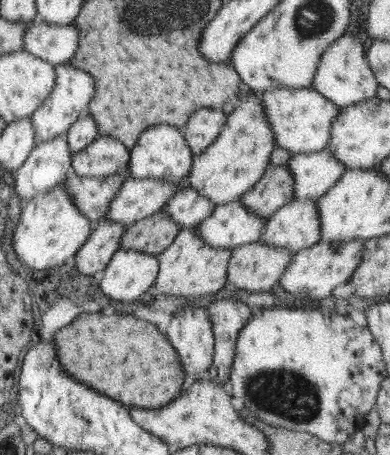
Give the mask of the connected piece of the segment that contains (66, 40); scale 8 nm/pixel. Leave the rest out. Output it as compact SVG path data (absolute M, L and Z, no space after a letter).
M36 20L24 32L22 51L56 67L74 58L78 50L78 29L76 25L52 25Z

